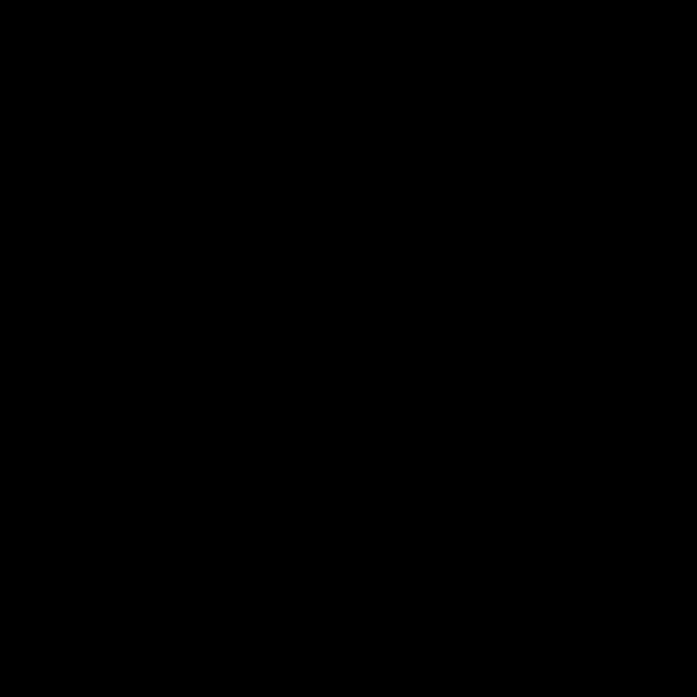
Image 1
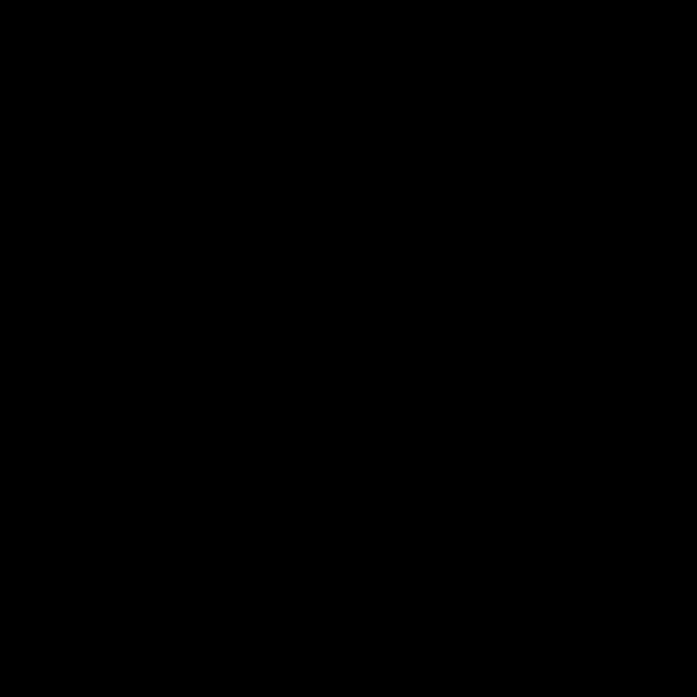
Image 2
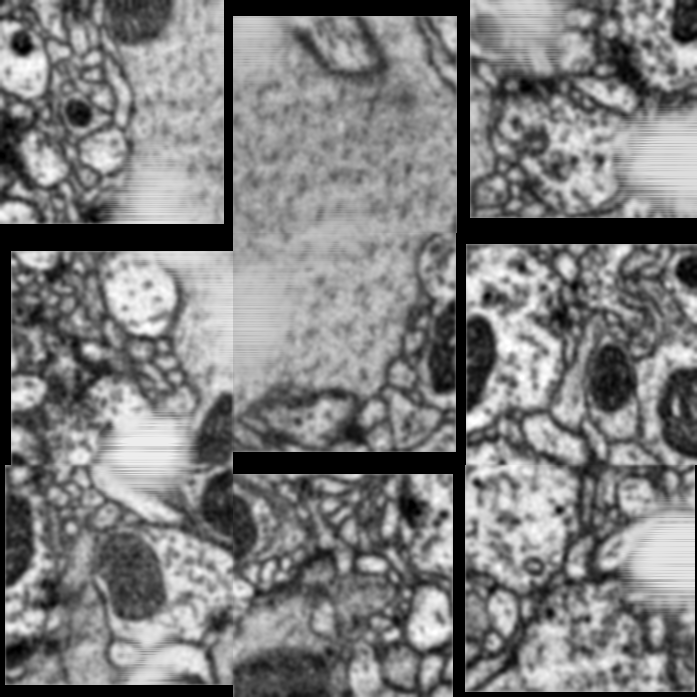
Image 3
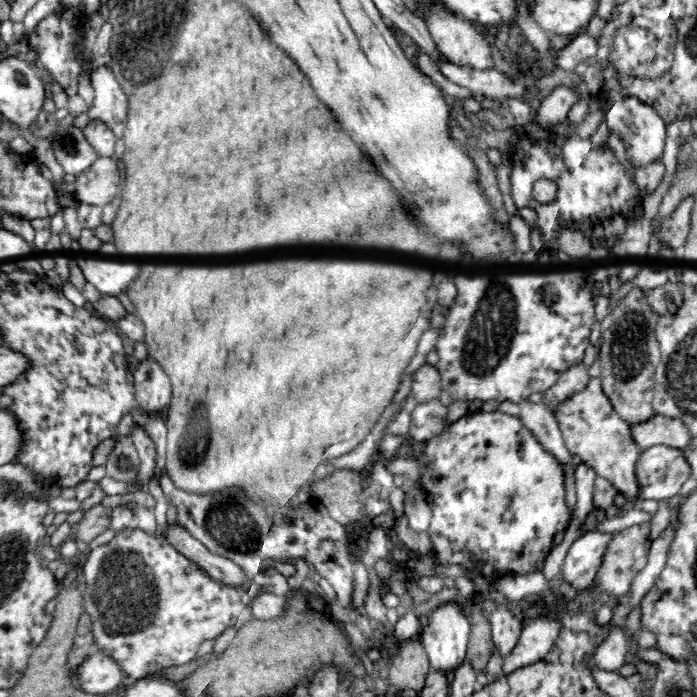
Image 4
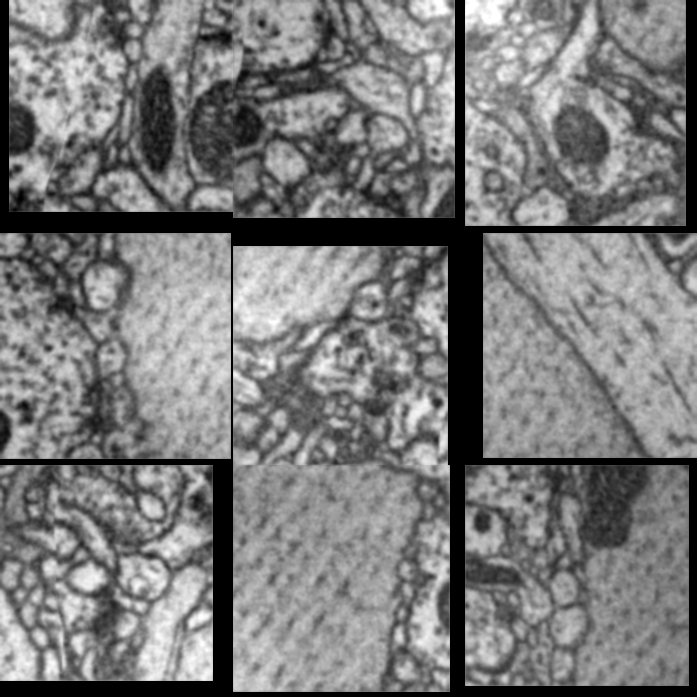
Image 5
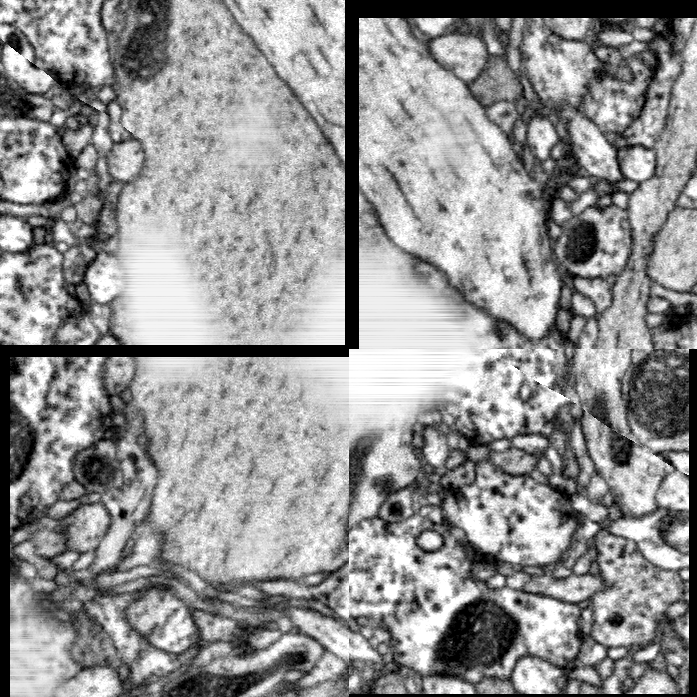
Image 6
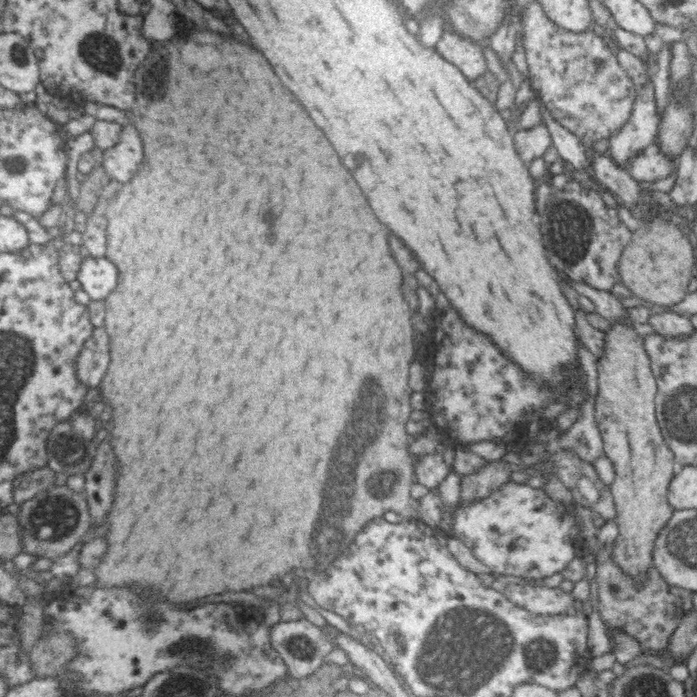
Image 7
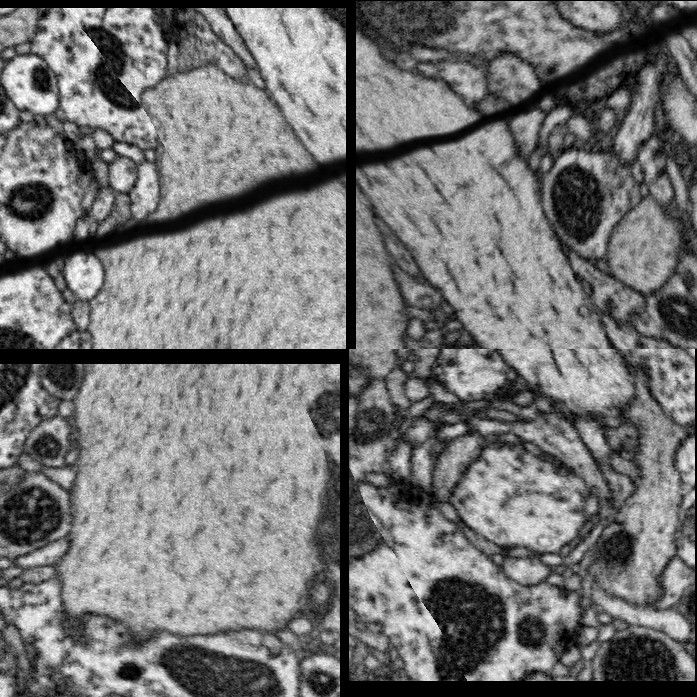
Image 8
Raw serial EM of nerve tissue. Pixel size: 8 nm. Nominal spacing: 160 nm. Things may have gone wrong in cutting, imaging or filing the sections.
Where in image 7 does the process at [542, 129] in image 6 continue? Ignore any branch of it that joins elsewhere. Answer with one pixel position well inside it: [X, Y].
[530, 144]

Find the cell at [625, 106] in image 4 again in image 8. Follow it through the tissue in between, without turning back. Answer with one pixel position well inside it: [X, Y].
[694, 122]

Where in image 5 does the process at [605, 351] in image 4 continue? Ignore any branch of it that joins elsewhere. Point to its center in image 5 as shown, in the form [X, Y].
[162, 100]

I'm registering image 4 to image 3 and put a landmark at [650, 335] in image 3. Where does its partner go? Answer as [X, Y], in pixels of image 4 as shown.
[671, 305]

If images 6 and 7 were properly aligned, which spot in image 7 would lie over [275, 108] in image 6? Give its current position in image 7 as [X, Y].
[287, 119]

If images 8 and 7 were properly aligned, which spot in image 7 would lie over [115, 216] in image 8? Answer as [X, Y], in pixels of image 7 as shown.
[101, 179]

